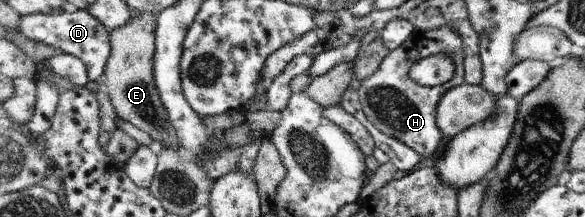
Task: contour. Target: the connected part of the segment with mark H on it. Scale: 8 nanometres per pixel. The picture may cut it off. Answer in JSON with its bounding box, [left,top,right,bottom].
[357,26,465,158]

